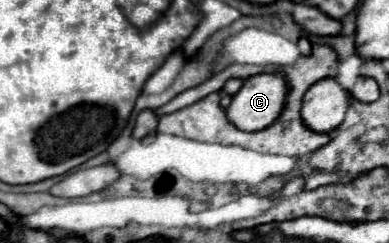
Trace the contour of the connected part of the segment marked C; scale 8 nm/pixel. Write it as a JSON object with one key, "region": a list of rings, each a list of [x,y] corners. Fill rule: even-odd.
{"region":[[[253,75],[245,79],[239,93],[235,93],[231,105],[227,107],[227,117],[241,131],[261,131],[269,127],[269,123],[273,123],[277,115],[281,115],[281,107],[285,107],[285,91],[289,91],[289,87],[285,87],[285,79],[281,79],[281,75]]]}

